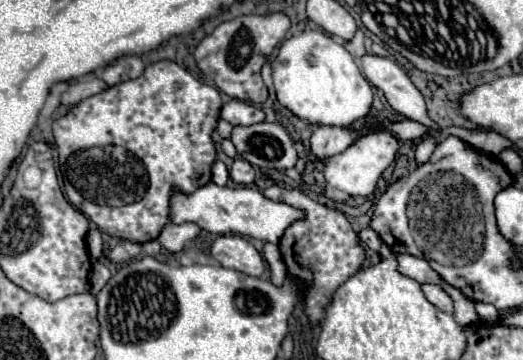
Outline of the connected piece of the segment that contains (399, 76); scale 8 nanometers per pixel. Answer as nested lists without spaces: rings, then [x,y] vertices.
[[[365,55],[361,59],[361,67],[369,83],[383,91],[387,103],[397,113],[401,113],[411,121],[433,125],[431,119],[427,117],[427,107],[421,91],[411,83],[407,73],[393,59]]]

